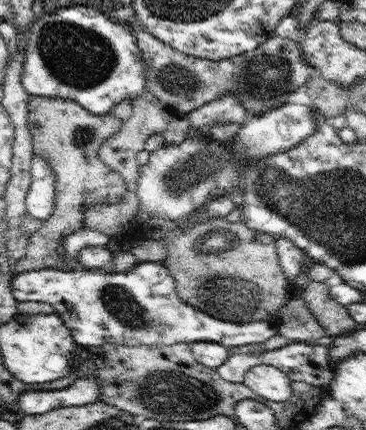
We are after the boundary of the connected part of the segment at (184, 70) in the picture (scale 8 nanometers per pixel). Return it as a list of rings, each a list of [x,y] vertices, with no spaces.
[[[147,31],[133,33],[146,65],[146,88],[164,103],[173,115],[189,114],[201,106],[225,96],[237,94],[241,104],[255,116],[285,106],[287,96],[311,78],[301,58],[301,48],[289,39],[272,35],[254,52],[221,61],[205,60],[173,50]]]

